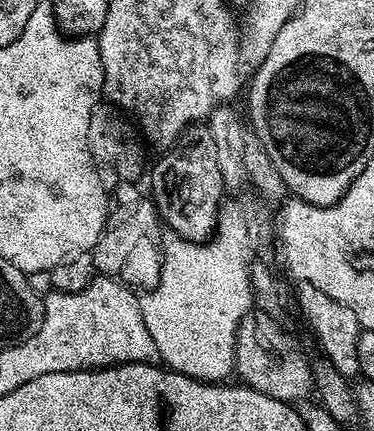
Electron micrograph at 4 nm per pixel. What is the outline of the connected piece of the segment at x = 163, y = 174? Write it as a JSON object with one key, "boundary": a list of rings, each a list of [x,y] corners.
{"boundary":[[[191,126],[178,138],[173,148],[163,151],[162,156],[154,164],[154,173],[149,173],[149,195],[152,197],[154,207],[165,227],[171,233],[182,236],[184,239],[205,241],[218,227],[218,215],[224,207],[222,195],[227,195],[227,189],[222,180],[219,163],[216,158],[216,145],[212,134],[206,126]]]}

